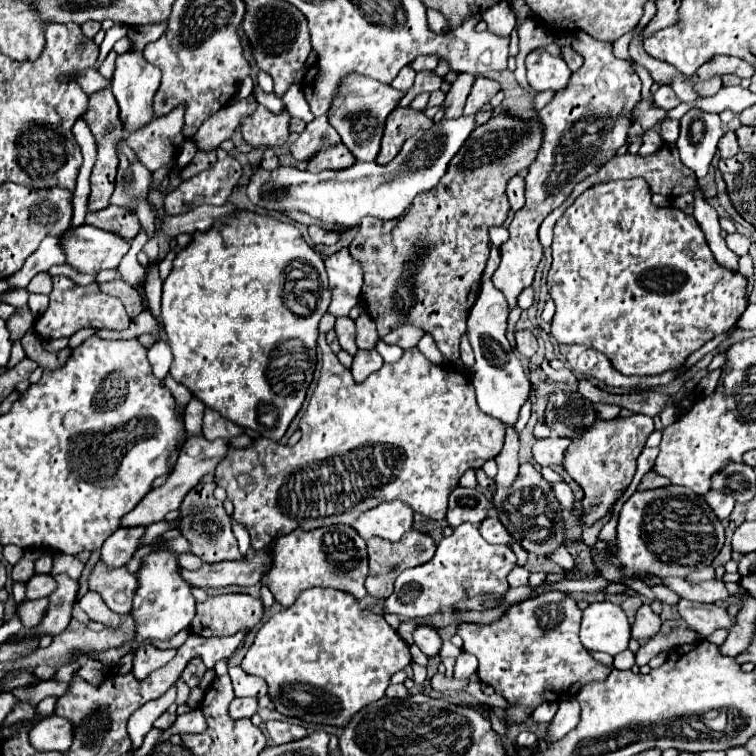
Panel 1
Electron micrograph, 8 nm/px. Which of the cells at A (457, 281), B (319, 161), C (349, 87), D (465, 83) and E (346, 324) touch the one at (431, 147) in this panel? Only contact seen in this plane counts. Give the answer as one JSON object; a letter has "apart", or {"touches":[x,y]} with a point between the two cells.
{"A":{"touches":[420,192]},"B":{"touches":[331,169]},"C":{"touches":[365,161]},"D":{"touches":[453,118]},"E":"apart"}

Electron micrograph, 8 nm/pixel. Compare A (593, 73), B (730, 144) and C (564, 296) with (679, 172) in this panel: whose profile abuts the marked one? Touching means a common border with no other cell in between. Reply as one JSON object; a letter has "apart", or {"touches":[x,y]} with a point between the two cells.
{"A":{"touches":[565,200]},"B":"apart","C":{"touches":[592,186]}}

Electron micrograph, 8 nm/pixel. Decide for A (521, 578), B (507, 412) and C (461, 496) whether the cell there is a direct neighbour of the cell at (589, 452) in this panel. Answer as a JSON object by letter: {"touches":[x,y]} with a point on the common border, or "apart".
{"A":"apart","B":"apart","C":"apart"}

